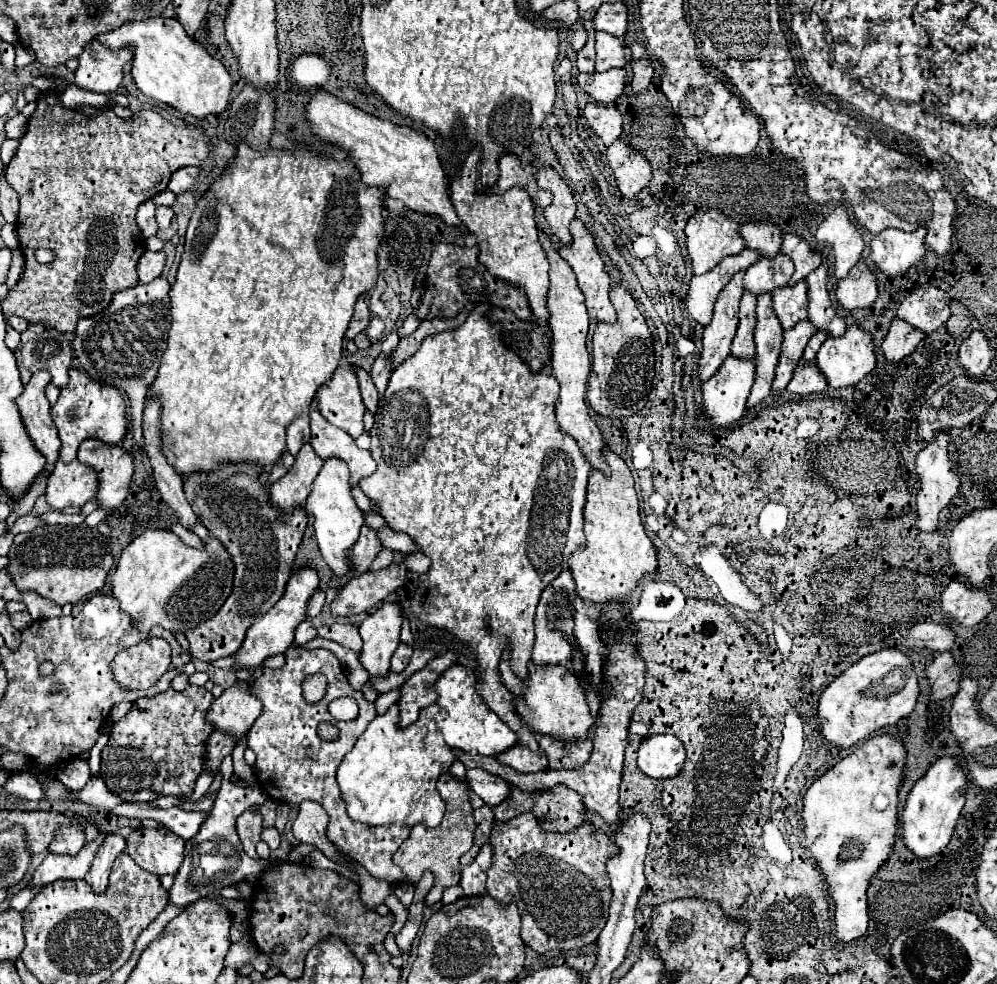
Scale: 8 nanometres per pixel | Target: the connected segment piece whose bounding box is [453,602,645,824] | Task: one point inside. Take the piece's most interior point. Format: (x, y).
(598, 780)

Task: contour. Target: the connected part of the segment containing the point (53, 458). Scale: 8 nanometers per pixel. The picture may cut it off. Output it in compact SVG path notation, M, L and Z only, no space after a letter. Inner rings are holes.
M39 370L37 374L31 376L23 394L15 400L23 414L23 424L31 434L31 440L35 442L37 450L47 458L47 466L45 466L47 472L51 472L55 462L59 460L59 448L61 448L55 422L51 420L49 414L51 406L45 398L45 386L49 382L51 382L51 374Z

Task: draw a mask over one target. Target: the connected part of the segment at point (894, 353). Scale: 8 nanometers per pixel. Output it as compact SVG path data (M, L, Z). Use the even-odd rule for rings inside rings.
M893 318L889 334L883 340L883 354L889 362L899 362L905 356L909 356L923 338L925 338L923 330L913 328L901 318Z

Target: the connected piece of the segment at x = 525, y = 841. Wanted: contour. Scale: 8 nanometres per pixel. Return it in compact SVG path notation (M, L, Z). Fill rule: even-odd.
M523 814L505 824L495 822L491 846L495 854L493 864L487 870L487 894L503 904L517 902L521 914L521 940L525 942L525 946L529 946L537 954L545 954L553 948L583 948L597 940L607 922L607 910L611 902L611 880L605 864L609 858L619 854L619 846L615 846L615 842L611 842L605 832L587 824L573 832L551 834L541 830L533 814Z

